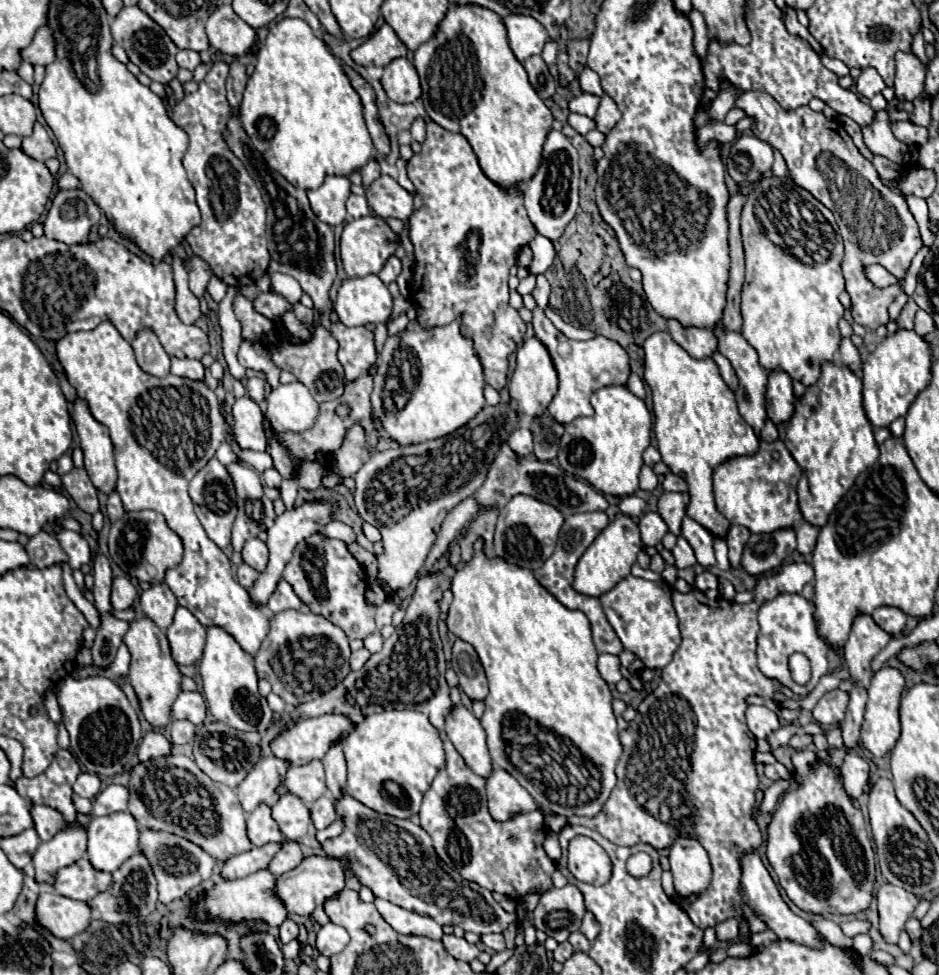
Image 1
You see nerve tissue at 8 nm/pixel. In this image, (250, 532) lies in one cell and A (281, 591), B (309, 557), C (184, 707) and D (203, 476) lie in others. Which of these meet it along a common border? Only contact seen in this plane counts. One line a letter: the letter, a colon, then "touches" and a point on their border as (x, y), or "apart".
A: apart
B: apart
C: apart
D: touches (235, 502)

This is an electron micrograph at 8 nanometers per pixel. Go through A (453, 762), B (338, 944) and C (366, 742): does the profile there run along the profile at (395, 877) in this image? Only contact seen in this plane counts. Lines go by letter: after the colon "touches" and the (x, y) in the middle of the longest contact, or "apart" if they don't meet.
A: touches (447, 863)
B: apart
C: touches (375, 810)

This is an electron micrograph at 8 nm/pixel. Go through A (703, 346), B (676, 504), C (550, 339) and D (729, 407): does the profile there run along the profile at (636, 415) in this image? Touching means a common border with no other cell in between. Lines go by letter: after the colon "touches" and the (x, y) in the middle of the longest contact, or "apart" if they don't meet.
A: apart
B: apart
C: touches (591, 403)
D: touches (652, 423)

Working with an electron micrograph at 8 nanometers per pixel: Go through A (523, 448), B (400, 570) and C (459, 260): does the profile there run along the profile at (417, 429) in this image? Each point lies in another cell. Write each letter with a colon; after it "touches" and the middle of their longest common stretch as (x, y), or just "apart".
A: apart
B: touches (446, 434)
C: touches (464, 337)

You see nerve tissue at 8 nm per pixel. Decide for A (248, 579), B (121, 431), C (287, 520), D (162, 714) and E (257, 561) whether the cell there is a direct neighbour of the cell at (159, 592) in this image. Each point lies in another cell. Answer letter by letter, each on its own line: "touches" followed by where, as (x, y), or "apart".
A: apart
B: touches (172, 592)
C: apart
D: touches (152, 621)
E: apart

